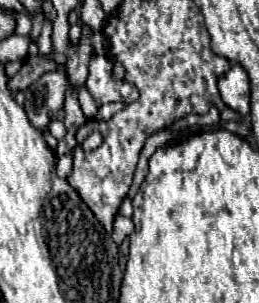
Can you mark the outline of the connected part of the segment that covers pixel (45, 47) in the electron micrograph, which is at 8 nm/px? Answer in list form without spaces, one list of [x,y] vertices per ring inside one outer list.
[[[47,19],[43,23],[43,31],[41,31],[41,37],[39,37],[37,45],[39,45],[39,53],[43,57],[47,57],[51,53],[51,23]]]

